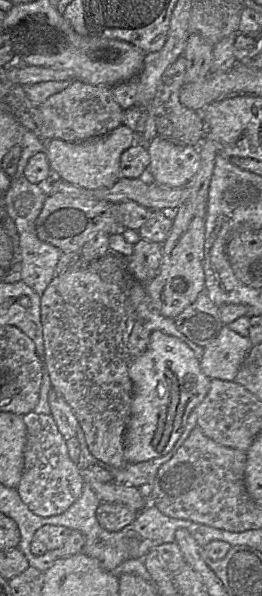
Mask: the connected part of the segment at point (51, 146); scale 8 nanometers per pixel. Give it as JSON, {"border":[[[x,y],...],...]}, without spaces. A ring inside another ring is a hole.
{"border":[[[121,124],[111,132],[80,142],[61,139],[47,141],[44,152],[47,155],[52,177],[58,177],[86,189],[111,187],[120,177],[121,154],[134,144],[134,131]]]}

